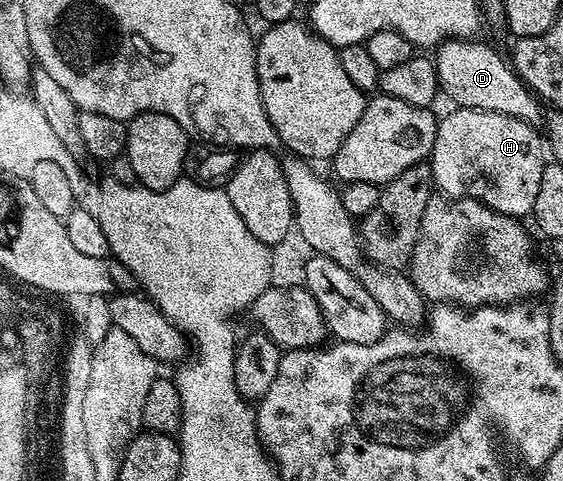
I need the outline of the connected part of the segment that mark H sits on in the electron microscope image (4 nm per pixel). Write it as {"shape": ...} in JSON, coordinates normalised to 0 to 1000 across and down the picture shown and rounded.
{"shape":[[[803,225],[790,245],[783,243],[776,252],[764,343],[767,376],[783,405],[799,412],[840,412],[874,437],[904,445],[908,453],[929,455],[931,445],[945,445],[956,416],[956,383],[963,383],[963,358],[970,343],[970,295],[954,264],[924,245],[869,229]]]}

